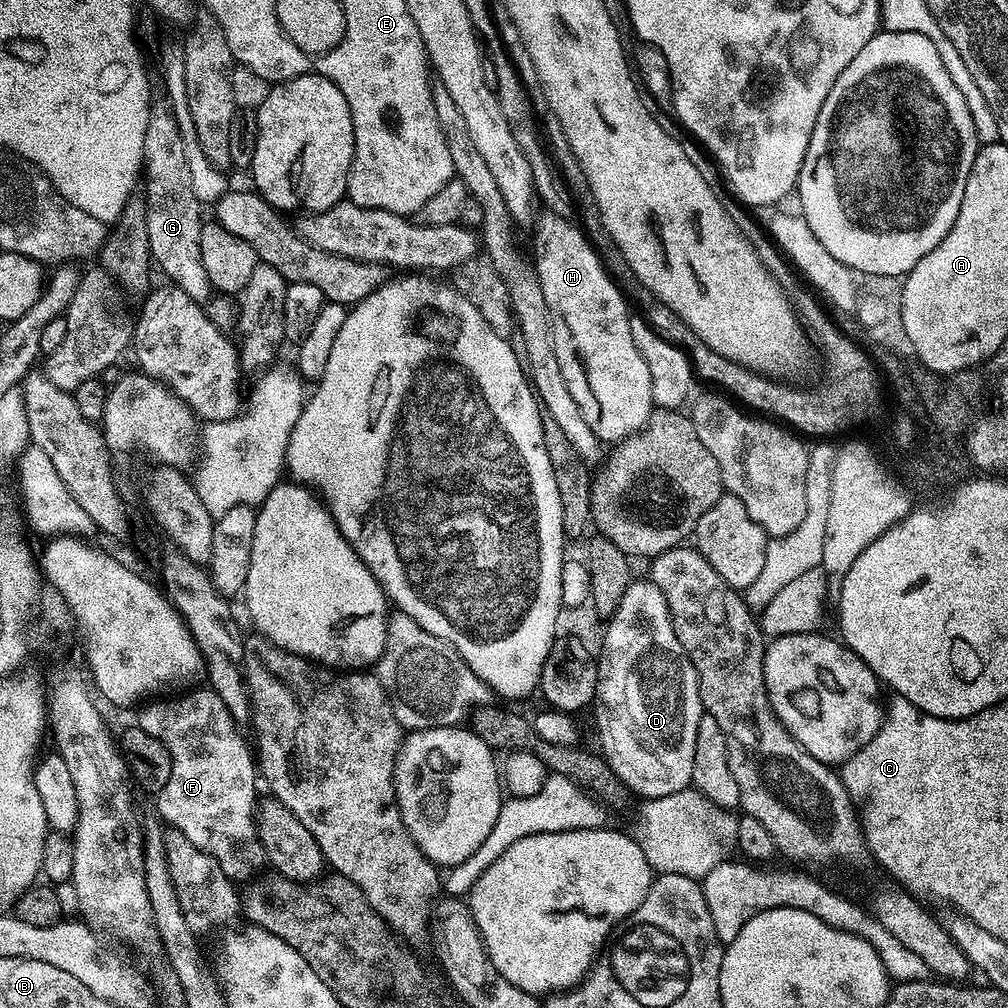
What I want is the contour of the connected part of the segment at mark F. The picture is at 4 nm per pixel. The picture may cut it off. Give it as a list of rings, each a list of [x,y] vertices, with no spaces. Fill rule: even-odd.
[[[200,686],[171,698],[156,698],[139,709],[138,726],[146,734],[154,734],[170,750],[172,769],[170,782],[155,797],[156,808],[165,820],[165,825],[178,829],[194,846],[208,852],[222,866],[227,876],[239,878],[248,872],[252,864],[265,859],[264,848],[256,836],[254,817],[256,815],[256,780],[258,784],[258,764],[253,749],[244,741],[242,733],[236,729],[237,717],[233,709],[213,692],[211,687]]]

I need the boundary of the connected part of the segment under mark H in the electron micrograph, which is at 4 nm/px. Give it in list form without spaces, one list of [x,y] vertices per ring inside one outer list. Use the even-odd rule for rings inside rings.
[[[551,214],[537,219],[534,261],[538,282],[542,282],[550,309],[554,355],[588,432],[600,440],[619,442],[643,428],[653,414],[650,369],[630,335],[625,293],[609,276],[592,241],[572,222],[567,216]]]

